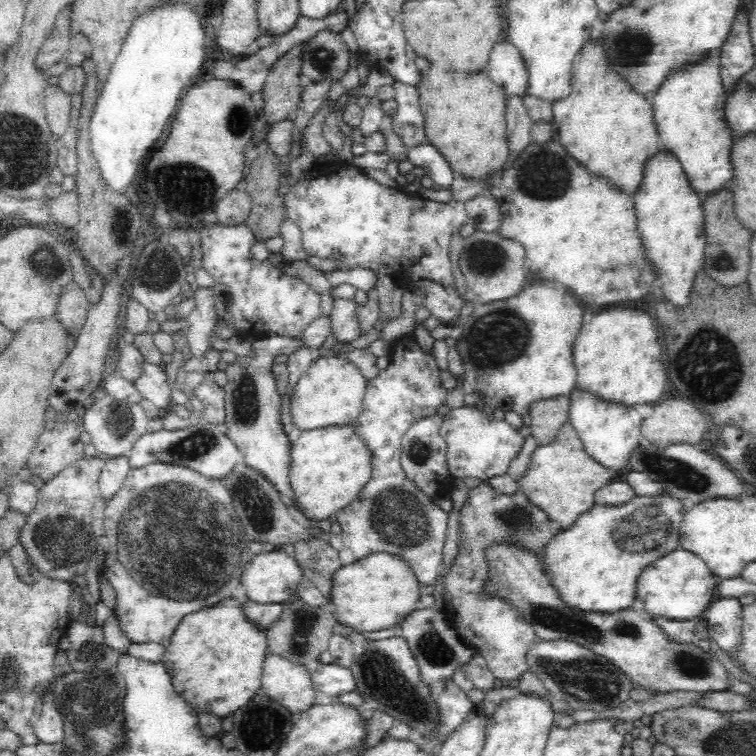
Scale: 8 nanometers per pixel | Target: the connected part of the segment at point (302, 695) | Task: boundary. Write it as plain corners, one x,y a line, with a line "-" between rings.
269,651
262,663
261,688
292,712
302,712
314,704
307,666

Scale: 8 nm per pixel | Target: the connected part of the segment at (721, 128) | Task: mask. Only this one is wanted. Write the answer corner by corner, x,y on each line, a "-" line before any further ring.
718,54
710,60
670,76
649,99
659,149
673,156
686,175
687,184
700,202
728,190
733,178
730,153
732,138
723,117
725,89
717,69

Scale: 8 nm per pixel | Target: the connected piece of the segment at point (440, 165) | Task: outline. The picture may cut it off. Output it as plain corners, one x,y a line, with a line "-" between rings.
424,138
420,144
407,147
408,160
415,167
420,167
428,178
444,189
453,183
453,172
448,161
438,152
438,149

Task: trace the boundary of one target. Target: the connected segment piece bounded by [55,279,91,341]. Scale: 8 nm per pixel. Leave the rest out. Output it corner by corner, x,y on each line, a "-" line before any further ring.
72,279
62,289
55,312
58,312
56,315
62,318
62,322
66,322
65,326
68,328
74,326
72,330
69,330
74,331
72,341
75,336
78,336
82,323
86,321
90,305
88,294
84,292
84,288
76,280

